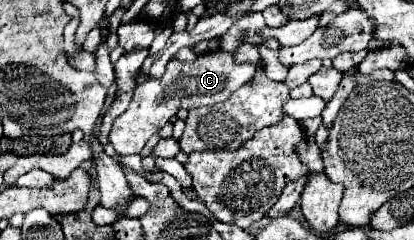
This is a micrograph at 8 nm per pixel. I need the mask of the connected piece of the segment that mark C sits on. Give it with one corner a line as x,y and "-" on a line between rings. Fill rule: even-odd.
215,50
197,56
195,62
179,62
173,58
167,64
161,80
147,80
135,88
129,108
121,116
117,116
111,126
109,142
113,144
117,154
139,154
147,140
155,132
159,132
171,120
171,116
177,114
179,108
189,110
223,102
233,90
249,82
253,74
255,74
253,64
235,64
231,60
231,54
225,50

